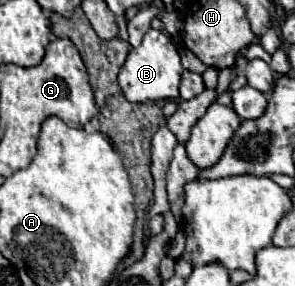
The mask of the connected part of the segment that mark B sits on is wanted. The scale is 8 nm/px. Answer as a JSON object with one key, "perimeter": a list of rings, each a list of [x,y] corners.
{"perimeter":[[[150,28],[138,48],[128,52],[128,58],[118,74],[120,88],[128,102],[160,102],[160,100],[180,100],[180,78],[182,78],[182,64],[176,46],[172,44],[170,36],[160,30]]]}

